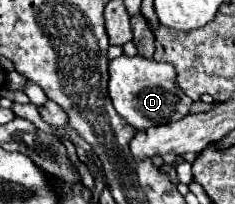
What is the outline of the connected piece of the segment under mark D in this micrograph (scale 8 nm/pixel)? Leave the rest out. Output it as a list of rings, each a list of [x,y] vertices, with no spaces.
[[[121,55],[109,63],[109,97],[113,101],[115,111],[125,119],[127,125],[135,129],[159,127],[165,123],[173,123],[189,115],[191,99],[179,91],[175,83],[175,69],[169,63],[159,63],[155,59],[143,57],[127,57]]]

